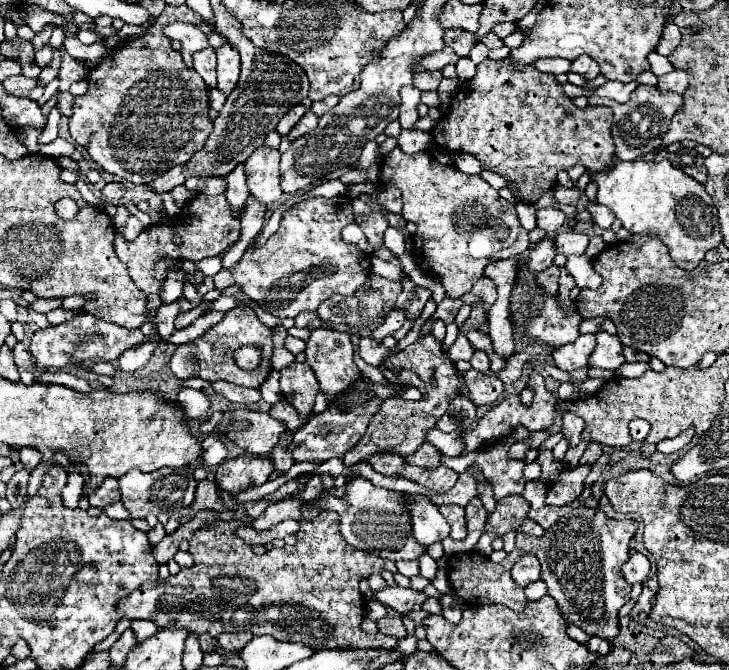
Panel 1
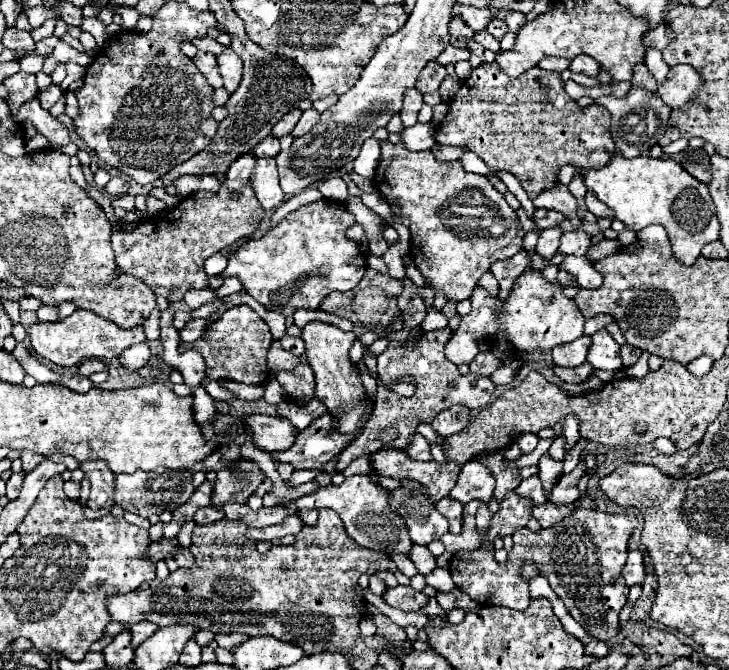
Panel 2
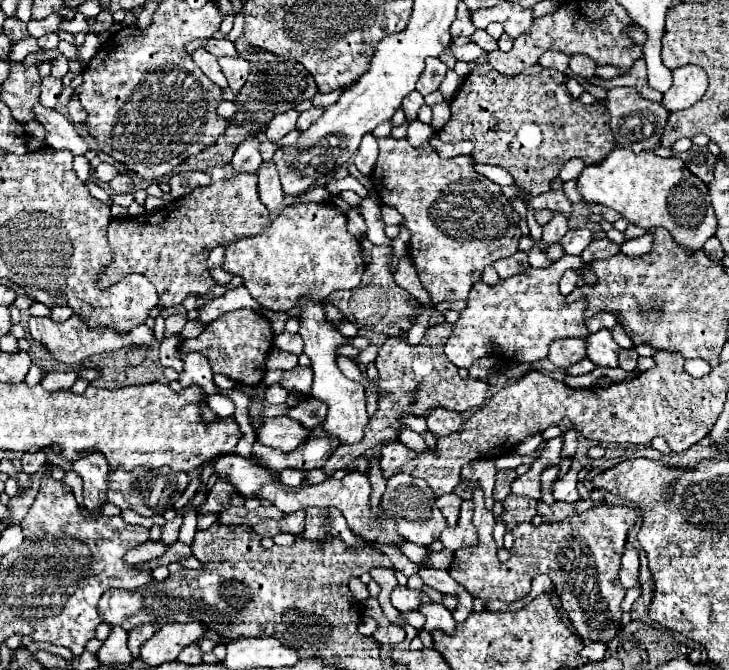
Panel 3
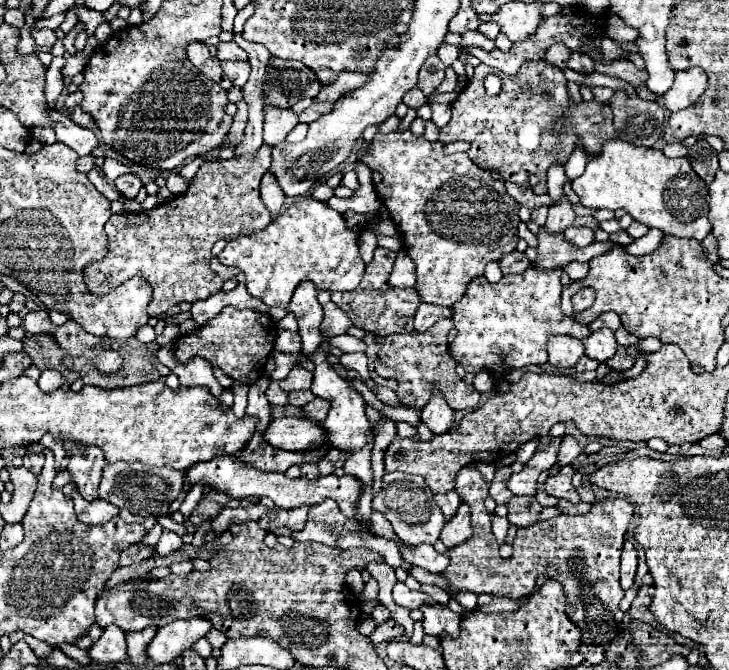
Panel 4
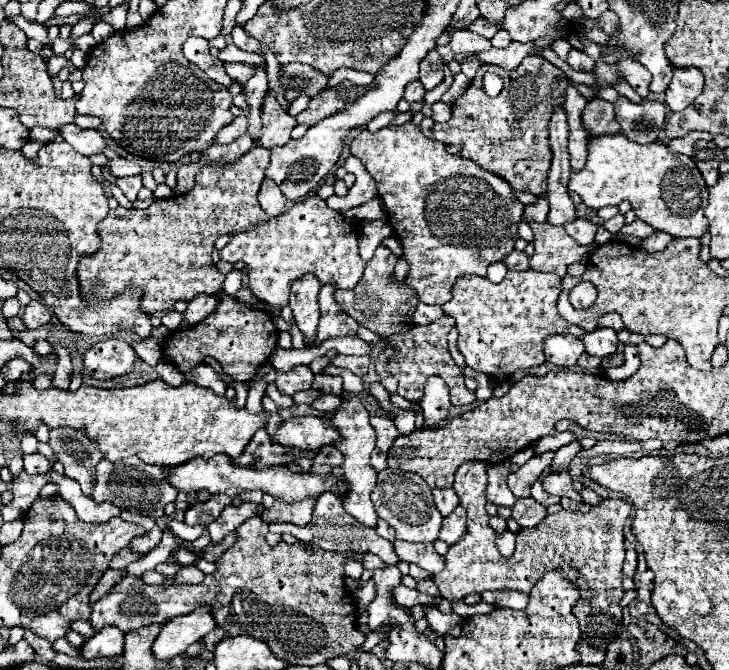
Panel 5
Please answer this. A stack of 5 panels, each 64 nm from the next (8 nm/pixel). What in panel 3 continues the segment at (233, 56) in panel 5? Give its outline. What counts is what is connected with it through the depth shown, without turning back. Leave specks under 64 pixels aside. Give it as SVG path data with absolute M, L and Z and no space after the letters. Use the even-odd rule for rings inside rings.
M208 40L204 44L204 48L214 56L238 56L234 42L230 42L230 40Z

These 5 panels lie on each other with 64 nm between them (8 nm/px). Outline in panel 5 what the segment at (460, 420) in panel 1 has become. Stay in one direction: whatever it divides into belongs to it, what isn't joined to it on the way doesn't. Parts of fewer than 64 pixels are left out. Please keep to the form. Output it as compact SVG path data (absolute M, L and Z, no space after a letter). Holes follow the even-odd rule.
M430 378L426 382L424 402L420 402L420 406L422 406L428 428L438 428L444 424L450 410L450 398L442 378Z

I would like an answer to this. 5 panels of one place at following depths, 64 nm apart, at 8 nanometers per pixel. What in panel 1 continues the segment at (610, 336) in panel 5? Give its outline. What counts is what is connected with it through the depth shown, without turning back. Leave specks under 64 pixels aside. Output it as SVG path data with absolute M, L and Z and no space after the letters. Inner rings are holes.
M598 332L596 334L596 348L590 354L590 366L598 366L604 370L616 370L620 364L624 364L624 354L622 354L622 342L608 334L608 332Z

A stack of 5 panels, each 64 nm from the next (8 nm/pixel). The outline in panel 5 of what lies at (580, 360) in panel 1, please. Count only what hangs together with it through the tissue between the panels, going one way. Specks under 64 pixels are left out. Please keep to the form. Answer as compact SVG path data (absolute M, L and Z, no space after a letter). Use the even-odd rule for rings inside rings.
M548 336L544 340L544 354L548 362L570 368L584 354L584 344L574 336Z

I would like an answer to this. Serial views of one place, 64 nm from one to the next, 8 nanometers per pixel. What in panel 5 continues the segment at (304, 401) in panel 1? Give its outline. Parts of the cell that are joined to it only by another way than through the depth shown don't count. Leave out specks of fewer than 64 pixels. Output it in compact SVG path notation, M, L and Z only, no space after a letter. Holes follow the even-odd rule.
M294 366L290 372L278 372L276 374L276 386L282 394L292 396L298 390L308 390L312 386L314 374L308 366Z

